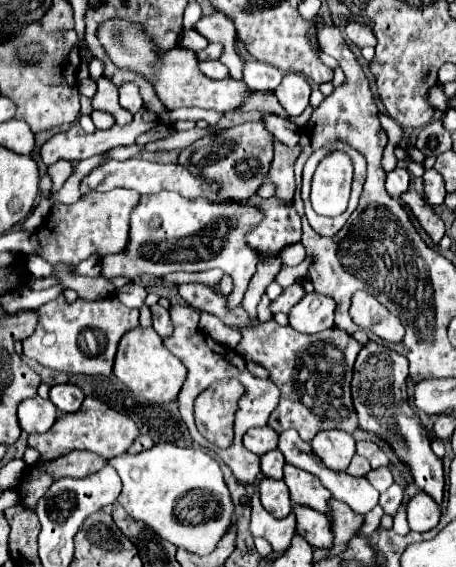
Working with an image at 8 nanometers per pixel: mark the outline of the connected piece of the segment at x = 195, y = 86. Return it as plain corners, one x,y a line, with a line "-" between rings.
109,19
103,21
103,23
99,25
99,29
97,29
97,39
99,39
101,47
105,49
107,57
109,57
119,69
129,69
129,71
133,71
135,75
141,75
143,79
147,79
147,81
153,85
159,101
161,101
167,109
173,111
173,109
177,109
177,107
203,107
203,109
215,109
215,111
219,111
219,113
227,113
227,111
235,111
235,109
243,103
243,97
245,97
245,93
249,91
249,87
247,87
243,81
235,81
235,79
231,79
231,77
227,77
227,79
223,79
223,81
205,77
205,75
199,71
199,59
197,59
197,55
195,55
193,51
175,45
173,49
169,49
169,51
163,53
163,59
165,59
165,61
161,61
161,63
155,63
155,61
149,61
149,59
143,59
143,57
133,59
133,53
129,53
129,51
131,51
131,43
125,39
127,45
117,45
117,43
113,41
113,37
111,37
113,29
111,29
107,23
109,23

